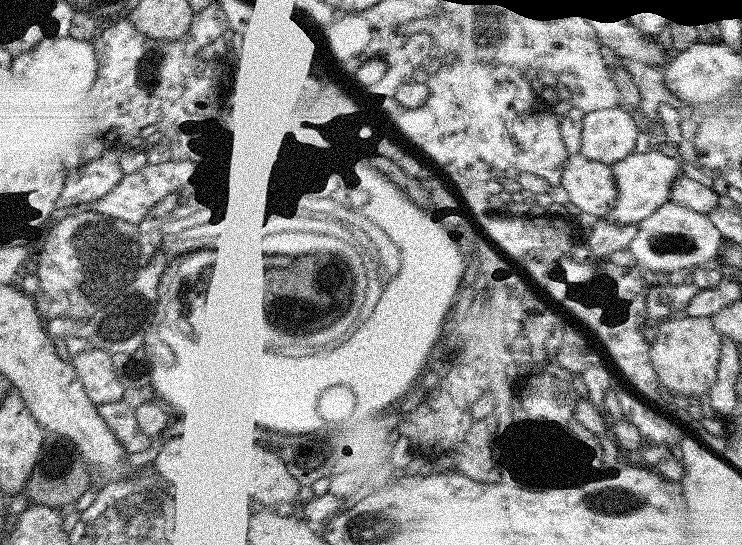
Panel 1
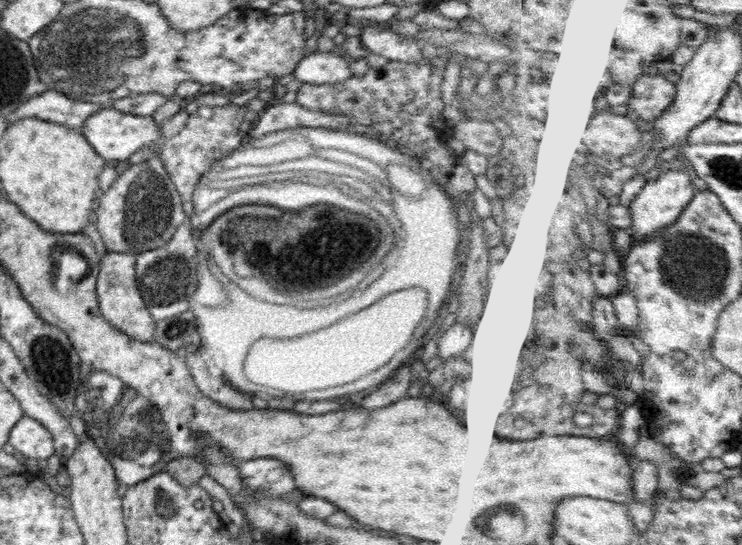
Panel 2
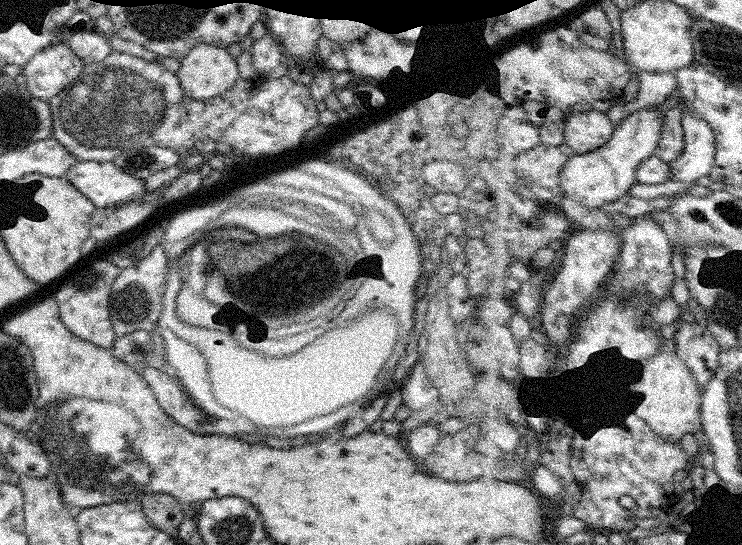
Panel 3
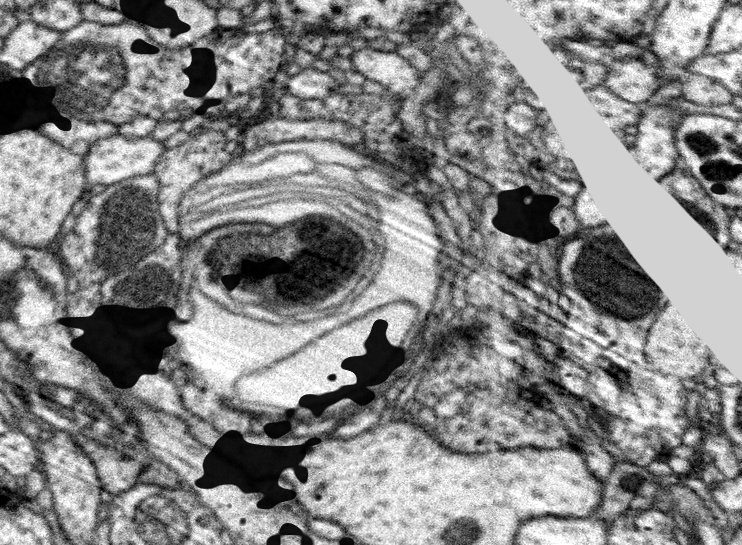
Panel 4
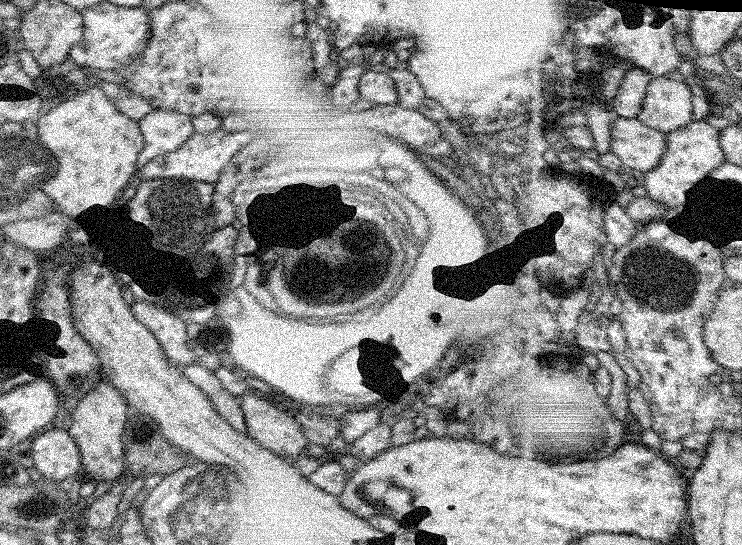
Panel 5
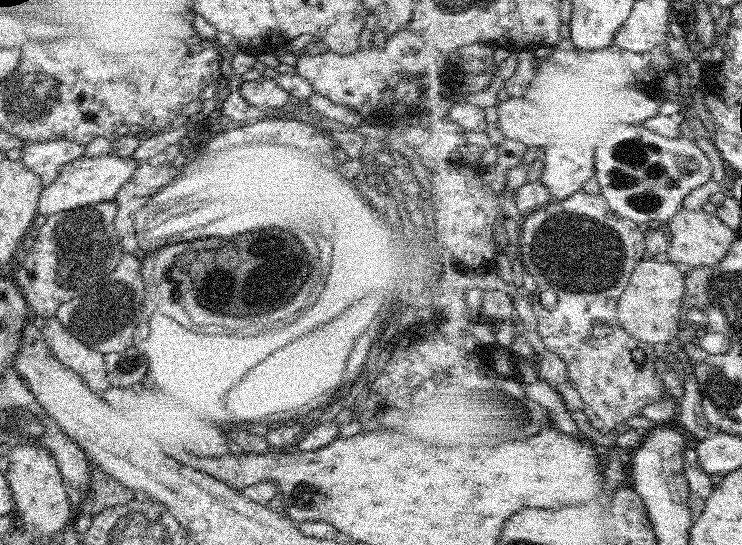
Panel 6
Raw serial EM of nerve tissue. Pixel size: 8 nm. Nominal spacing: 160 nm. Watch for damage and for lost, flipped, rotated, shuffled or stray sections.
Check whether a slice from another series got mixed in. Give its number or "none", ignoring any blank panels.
none

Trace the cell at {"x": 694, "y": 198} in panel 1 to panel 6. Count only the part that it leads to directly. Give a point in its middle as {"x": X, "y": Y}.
{"x": 630, "y": 105}

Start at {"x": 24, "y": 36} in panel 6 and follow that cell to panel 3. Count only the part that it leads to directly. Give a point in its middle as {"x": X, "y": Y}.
{"x": 92, "y": 48}

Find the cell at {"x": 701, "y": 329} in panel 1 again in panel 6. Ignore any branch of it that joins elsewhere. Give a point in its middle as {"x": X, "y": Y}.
{"x": 652, "y": 309}

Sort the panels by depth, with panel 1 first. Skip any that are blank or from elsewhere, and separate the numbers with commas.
1, 5, 6, 4, 2, 3

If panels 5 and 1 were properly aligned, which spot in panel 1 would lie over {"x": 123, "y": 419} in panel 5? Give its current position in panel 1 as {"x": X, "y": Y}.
{"x": 35, "y": 460}

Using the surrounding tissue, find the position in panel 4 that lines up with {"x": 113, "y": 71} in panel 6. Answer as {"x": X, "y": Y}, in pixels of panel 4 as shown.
{"x": 173, "y": 56}

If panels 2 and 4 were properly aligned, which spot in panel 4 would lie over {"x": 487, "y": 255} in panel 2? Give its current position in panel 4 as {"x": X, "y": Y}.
{"x": 461, "y": 266}

